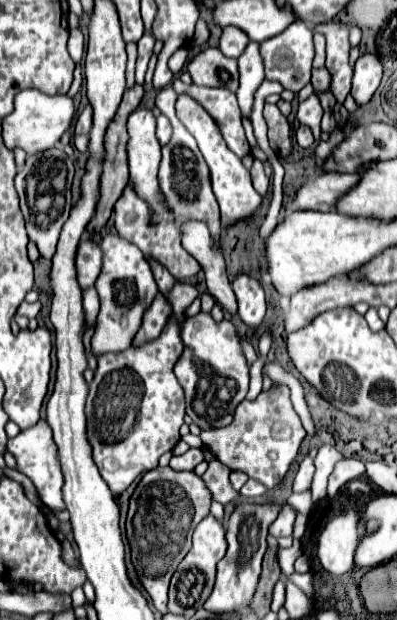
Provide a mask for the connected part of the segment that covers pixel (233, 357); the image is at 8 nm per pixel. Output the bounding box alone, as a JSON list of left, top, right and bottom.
[175,311,249,429]

